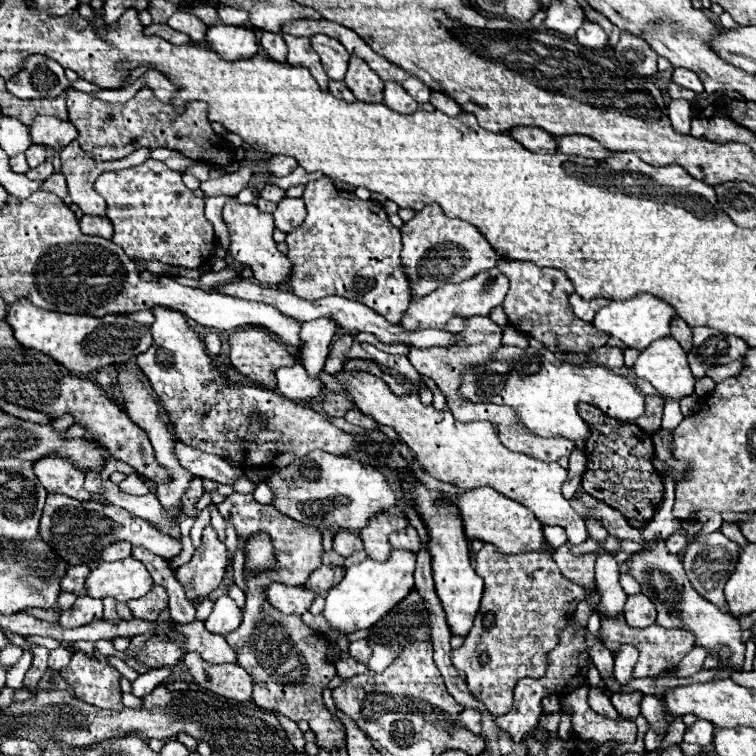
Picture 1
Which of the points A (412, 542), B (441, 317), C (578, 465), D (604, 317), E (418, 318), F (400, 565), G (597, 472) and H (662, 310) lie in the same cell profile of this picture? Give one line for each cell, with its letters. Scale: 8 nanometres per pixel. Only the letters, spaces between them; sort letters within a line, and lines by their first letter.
A
B E
C
D H
F
G

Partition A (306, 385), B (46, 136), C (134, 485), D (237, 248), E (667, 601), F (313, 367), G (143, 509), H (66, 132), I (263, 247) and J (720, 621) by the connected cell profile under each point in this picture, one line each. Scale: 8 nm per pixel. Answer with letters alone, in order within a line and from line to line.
A
B H
C
D I
E J
F
G

